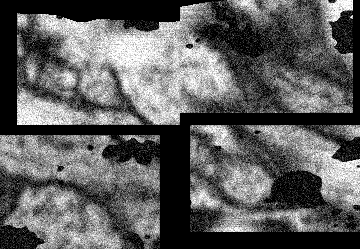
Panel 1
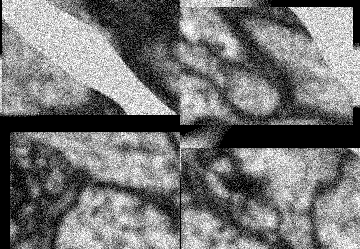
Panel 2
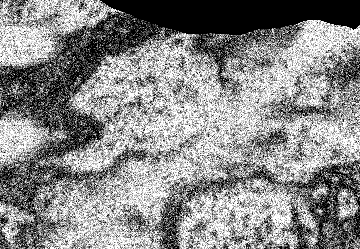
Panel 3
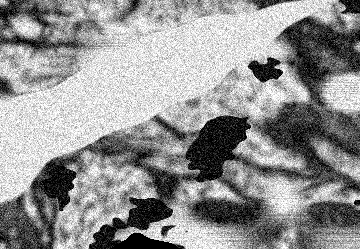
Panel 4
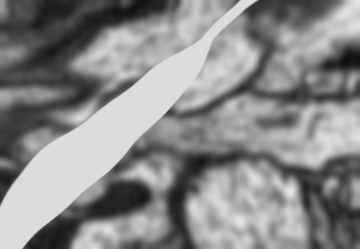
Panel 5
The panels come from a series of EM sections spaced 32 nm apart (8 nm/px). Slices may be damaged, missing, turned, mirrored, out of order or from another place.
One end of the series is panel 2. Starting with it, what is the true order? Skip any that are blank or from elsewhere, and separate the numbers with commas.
2, 1, 5, 3, 4

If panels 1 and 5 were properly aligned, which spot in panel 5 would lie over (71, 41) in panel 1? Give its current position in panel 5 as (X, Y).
(323, 41)

